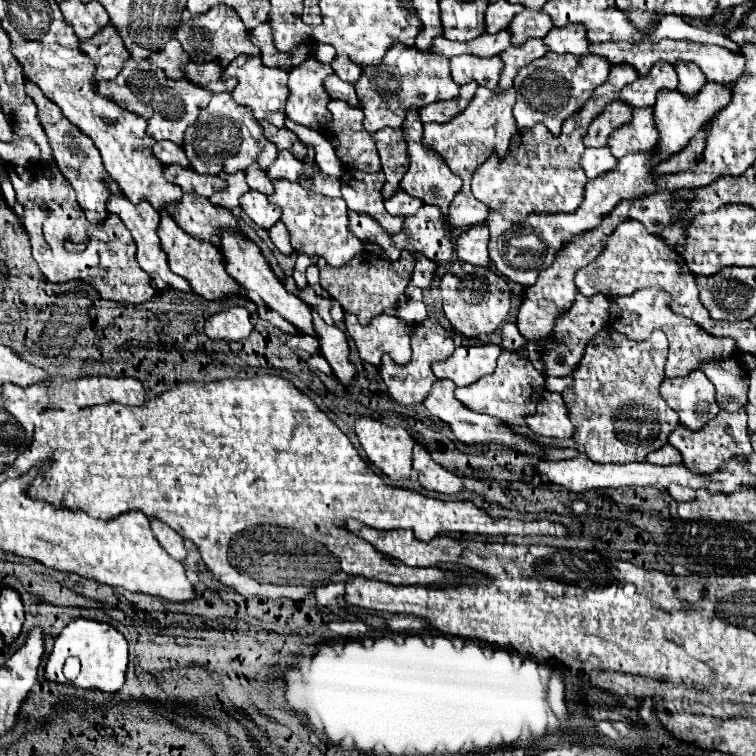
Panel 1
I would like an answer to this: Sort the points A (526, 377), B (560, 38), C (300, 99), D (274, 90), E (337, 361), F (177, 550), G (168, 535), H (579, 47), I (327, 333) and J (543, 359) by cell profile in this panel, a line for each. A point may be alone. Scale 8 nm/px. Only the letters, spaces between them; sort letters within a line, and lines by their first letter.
A
B H
C
D
E I
F G
J

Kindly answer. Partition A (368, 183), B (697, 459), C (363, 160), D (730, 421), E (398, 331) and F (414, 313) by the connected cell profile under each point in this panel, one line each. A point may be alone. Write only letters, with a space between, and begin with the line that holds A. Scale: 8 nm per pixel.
A
B D
C
E
F

